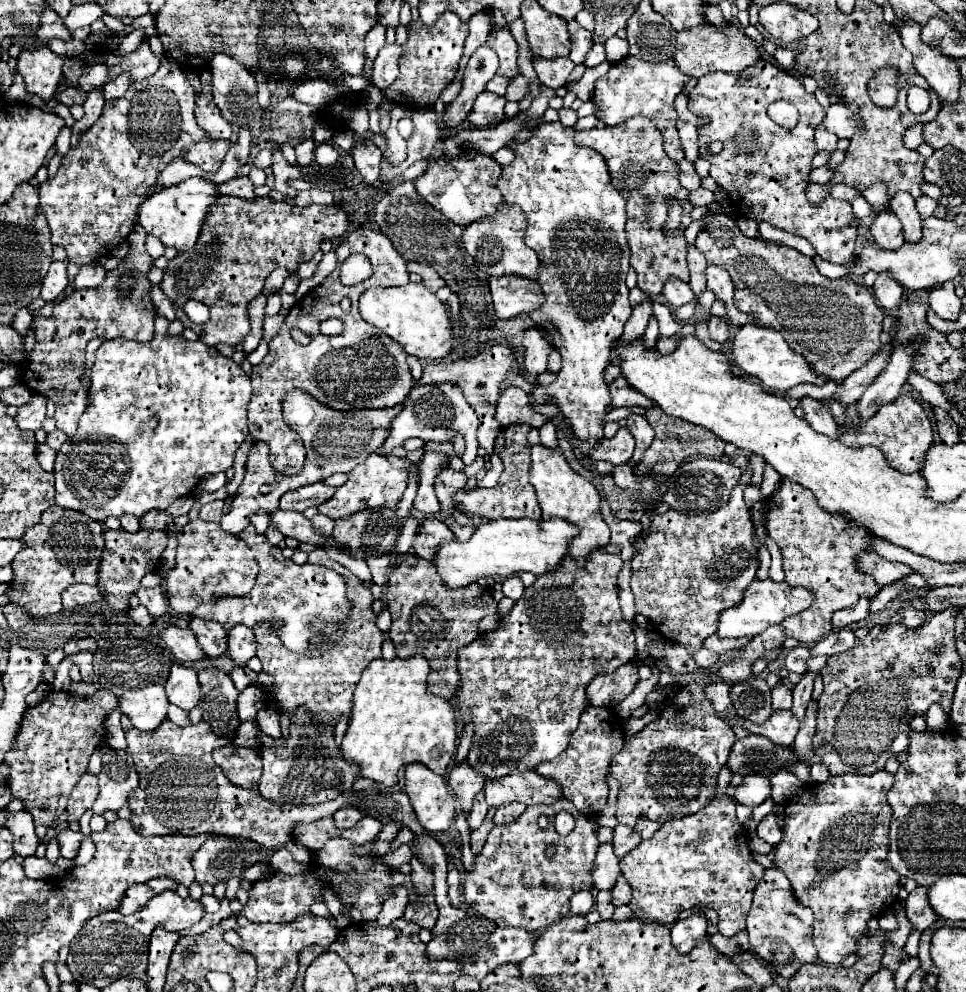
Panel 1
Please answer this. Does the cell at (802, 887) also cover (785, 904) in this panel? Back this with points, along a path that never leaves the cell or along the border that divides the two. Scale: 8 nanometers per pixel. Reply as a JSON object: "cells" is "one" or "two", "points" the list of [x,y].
{"cells":"two","points":[[776,867],[789,880],[794,898],[803,907],[808,907],[813,912],[813,943],[816,947],[819,962]]}

